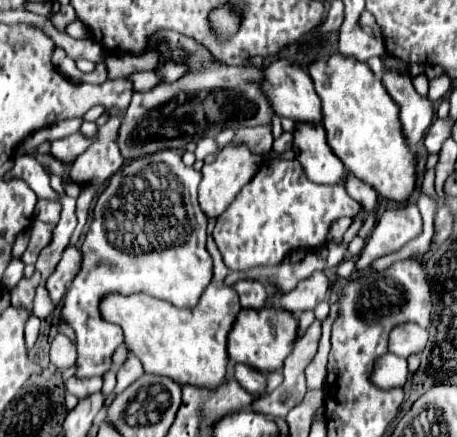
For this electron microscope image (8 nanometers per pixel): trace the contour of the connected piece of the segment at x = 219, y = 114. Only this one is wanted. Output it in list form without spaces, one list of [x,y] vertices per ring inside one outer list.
[[[166,29],[156,31],[148,39],[146,52],[157,49],[159,53],[166,53],[174,47],[184,47],[188,51],[188,57],[182,63],[184,67],[188,67],[188,73],[174,83],[160,83],[146,93],[134,91],[118,137],[120,153],[126,161],[152,155],[162,149],[174,149],[182,155],[190,141],[216,137],[222,129],[236,131],[240,127],[270,125],[274,117],[274,111],[262,91],[264,67],[226,67],[224,63],[214,59],[208,49],[204,49],[190,37]]]

